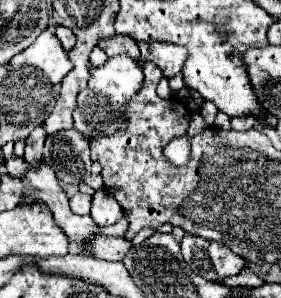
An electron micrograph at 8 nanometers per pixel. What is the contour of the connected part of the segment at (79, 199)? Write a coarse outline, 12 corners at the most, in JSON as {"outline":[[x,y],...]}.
{"outline":[[71,196],[71,210],[75,214],[89,214],[91,196]]}

